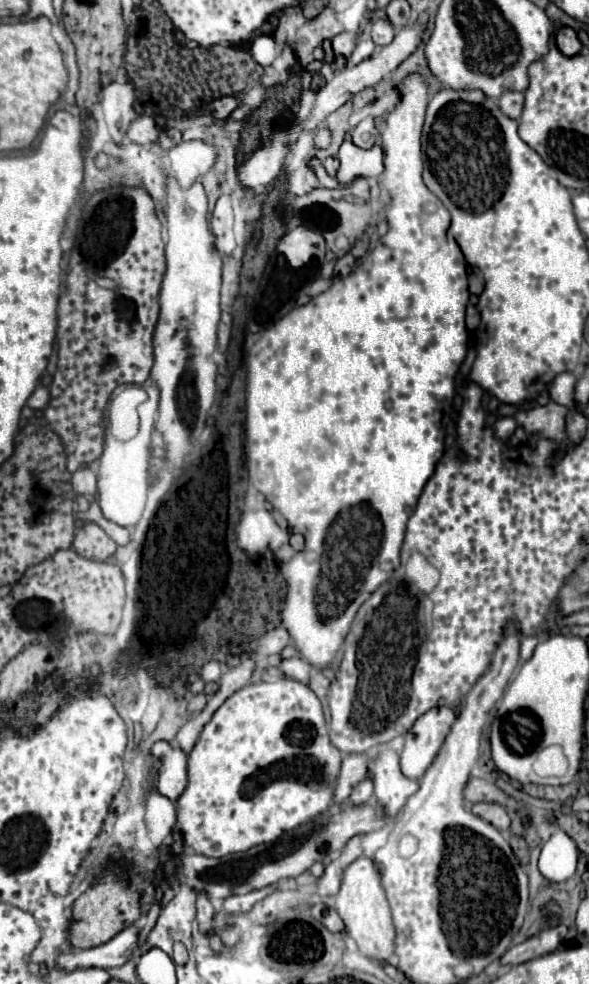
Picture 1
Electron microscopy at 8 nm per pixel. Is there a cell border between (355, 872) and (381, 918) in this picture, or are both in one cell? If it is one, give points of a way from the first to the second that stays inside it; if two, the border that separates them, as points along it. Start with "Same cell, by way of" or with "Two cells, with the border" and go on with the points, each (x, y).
Same cell, by way of (381, 917)

